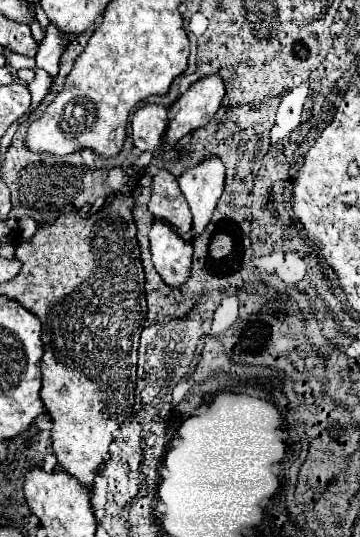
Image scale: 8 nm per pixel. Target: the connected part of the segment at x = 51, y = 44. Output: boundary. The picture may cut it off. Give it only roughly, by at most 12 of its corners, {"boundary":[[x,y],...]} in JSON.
{"boundary":[[52,23],[38,47],[36,65],[58,75],[64,35]]}

